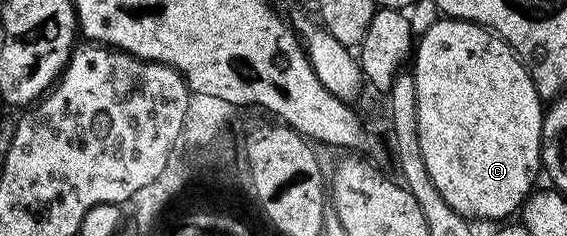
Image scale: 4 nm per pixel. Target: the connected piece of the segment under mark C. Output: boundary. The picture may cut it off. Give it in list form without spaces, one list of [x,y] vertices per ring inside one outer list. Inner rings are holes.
[[[448,17],[438,18],[437,23],[420,36],[412,63],[419,149],[435,189],[446,204],[466,220],[508,220],[505,218],[520,205],[521,198],[532,189],[537,171],[539,175],[542,170],[543,101],[529,71],[521,64],[521,58],[513,52],[513,48],[489,28]]]

